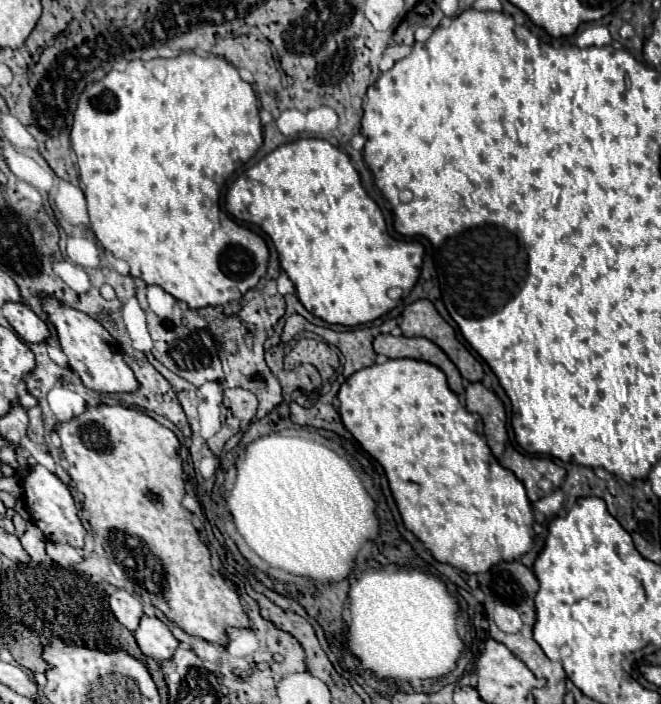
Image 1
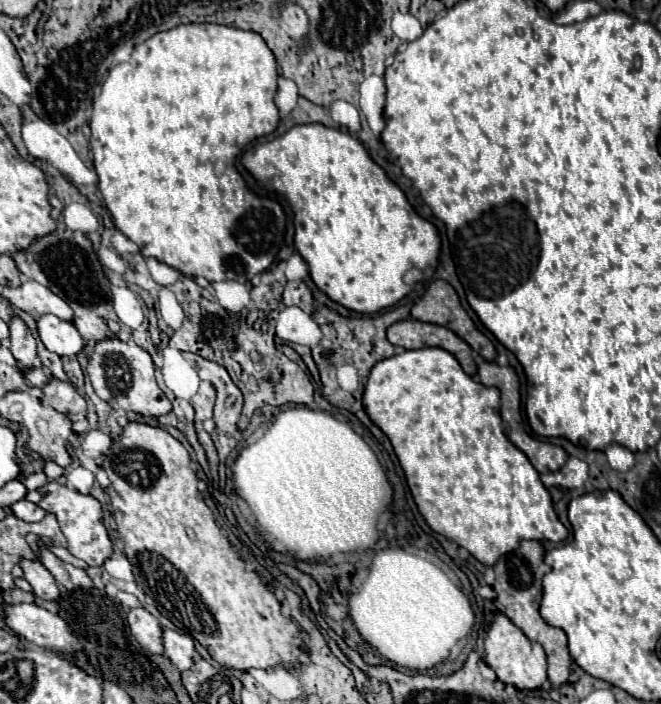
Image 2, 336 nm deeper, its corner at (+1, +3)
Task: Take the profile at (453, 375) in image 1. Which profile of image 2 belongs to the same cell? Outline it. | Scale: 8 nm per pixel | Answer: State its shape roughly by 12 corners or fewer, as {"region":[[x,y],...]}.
{"region":[[404,319],[388,329],[388,341],[404,349],[442,347],[474,377],[470,345],[434,323]]}

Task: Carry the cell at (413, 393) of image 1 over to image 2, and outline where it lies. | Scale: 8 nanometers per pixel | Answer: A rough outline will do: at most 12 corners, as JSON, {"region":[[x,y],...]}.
{"region":[[440,347],[364,389],[426,523],[494,565],[564,541],[500,391]]}

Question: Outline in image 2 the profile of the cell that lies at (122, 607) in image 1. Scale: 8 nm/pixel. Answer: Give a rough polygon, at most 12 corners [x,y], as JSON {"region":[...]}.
{"region":[[146,609],[128,611],[134,639],[150,655],[164,655],[162,627]]}

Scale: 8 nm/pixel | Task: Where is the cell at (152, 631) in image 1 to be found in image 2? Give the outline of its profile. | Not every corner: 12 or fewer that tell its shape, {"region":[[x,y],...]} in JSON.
{"region":[[164,629],[164,655],[180,669],[194,665],[194,639]]}

